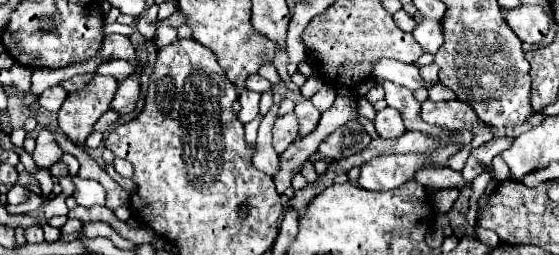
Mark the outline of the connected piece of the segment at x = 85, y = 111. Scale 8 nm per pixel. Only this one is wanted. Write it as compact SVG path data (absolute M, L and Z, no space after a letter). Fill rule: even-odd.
M95 76L89 86L67 96L57 114L57 120L59 128L73 144L85 148L87 138L95 132L95 122L109 110L115 90L117 80L113 76Z

